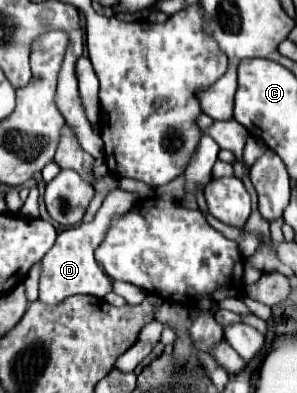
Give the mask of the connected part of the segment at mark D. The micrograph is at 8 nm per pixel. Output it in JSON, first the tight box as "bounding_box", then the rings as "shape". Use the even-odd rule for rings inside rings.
{"bounding_box":[40,188,140,304],"shape":[[[116,188],[104,198],[102,208],[96,212],[96,218],[90,224],[80,224],[76,228],[68,228],[62,234],[58,234],[56,244],[42,258],[42,274],[40,274],[40,300],[42,302],[58,304],[66,296],[74,296],[74,294],[90,294],[96,298],[104,298],[112,290],[112,280],[94,260],[94,250],[102,242],[110,226],[110,218],[114,214],[126,214],[138,198],[140,196],[134,192]]]}

